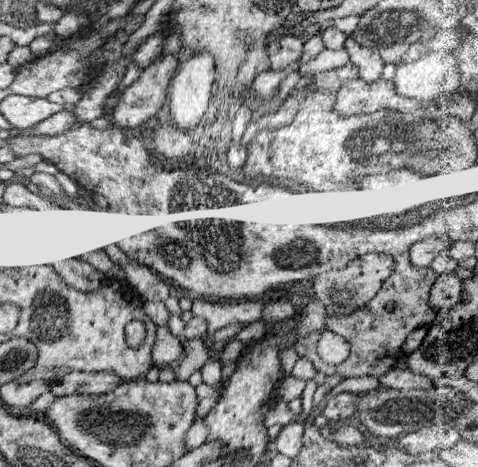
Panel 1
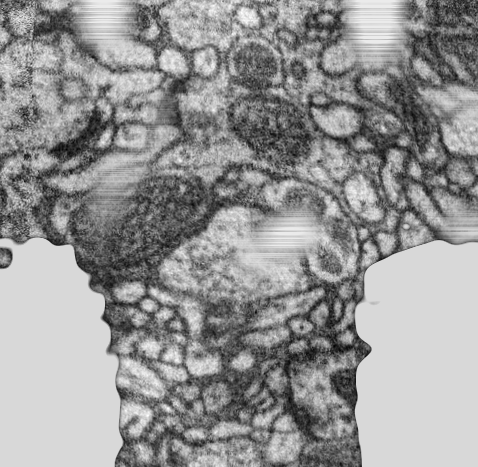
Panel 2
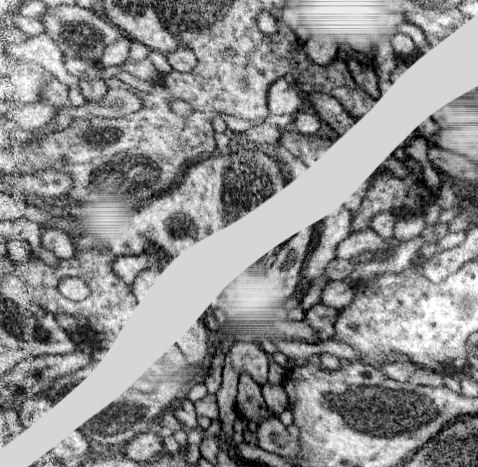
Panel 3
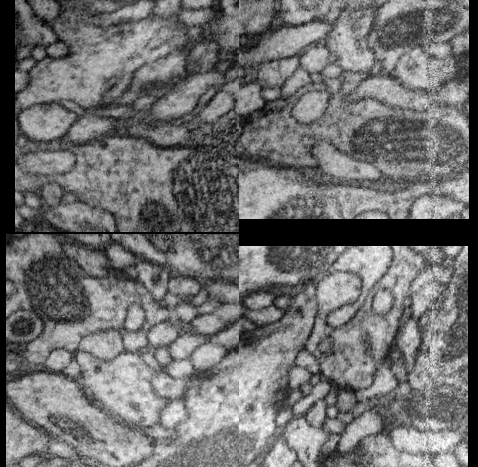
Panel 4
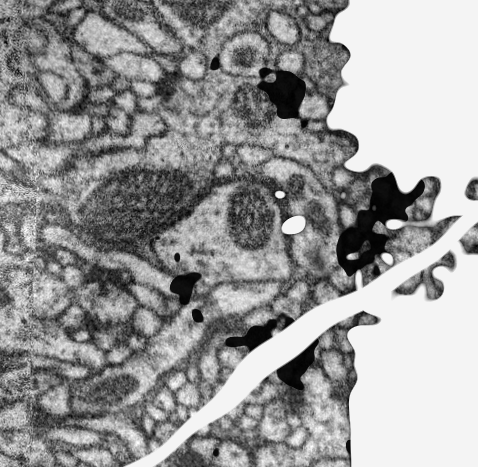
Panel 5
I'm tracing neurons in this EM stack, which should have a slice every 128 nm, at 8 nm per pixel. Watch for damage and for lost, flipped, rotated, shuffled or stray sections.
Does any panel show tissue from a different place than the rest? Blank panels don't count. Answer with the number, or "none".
none

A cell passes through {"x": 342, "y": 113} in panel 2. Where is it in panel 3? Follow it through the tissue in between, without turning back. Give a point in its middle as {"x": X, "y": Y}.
{"x": 283, "y": 100}

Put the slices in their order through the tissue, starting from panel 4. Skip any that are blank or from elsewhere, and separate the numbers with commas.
4, 1, 3, 5, 2

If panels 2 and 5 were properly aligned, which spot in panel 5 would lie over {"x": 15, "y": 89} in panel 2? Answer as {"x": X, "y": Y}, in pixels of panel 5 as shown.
{"x": 4, "y": 69}

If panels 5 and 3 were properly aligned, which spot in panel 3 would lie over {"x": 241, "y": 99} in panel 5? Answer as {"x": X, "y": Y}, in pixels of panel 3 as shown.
{"x": 233, "y": 90}

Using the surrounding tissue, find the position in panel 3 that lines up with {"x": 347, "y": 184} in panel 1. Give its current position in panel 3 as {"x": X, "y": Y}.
{"x": 111, "y": 174}

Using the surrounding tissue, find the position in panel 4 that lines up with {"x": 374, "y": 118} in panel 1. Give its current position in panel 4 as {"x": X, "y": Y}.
{"x": 365, "y": 119}

